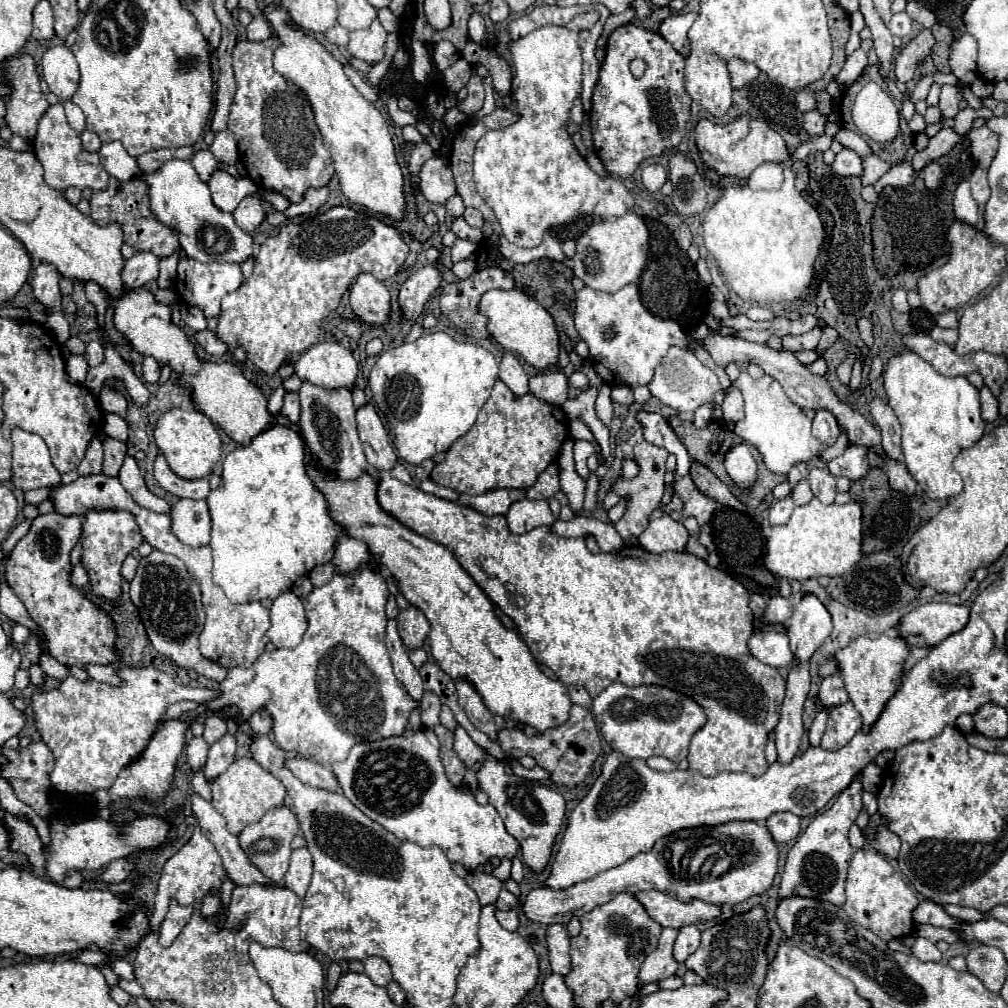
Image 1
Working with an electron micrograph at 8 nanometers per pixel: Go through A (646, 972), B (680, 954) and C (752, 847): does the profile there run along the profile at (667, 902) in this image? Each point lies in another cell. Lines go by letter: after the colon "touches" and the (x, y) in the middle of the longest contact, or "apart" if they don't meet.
A: touches (670, 927)
B: touches (687, 924)
C: touches (678, 897)

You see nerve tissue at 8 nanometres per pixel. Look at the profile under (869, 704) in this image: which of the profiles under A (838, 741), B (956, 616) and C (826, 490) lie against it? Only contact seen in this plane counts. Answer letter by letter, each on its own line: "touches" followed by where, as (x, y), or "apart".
A: touches (858, 712)
B: touches (905, 640)
C: apart

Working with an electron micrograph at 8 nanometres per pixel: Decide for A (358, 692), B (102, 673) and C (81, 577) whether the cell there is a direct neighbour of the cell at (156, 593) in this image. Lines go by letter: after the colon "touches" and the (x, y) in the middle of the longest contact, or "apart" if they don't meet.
A: touches (225, 676)
B: apart
C: apart

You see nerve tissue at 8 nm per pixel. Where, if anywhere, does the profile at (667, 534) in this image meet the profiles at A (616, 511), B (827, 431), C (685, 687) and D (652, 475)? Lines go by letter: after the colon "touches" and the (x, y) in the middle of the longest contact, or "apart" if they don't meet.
A: apart
B: apart
C: touches (658, 553)
D: touches (645, 528)

